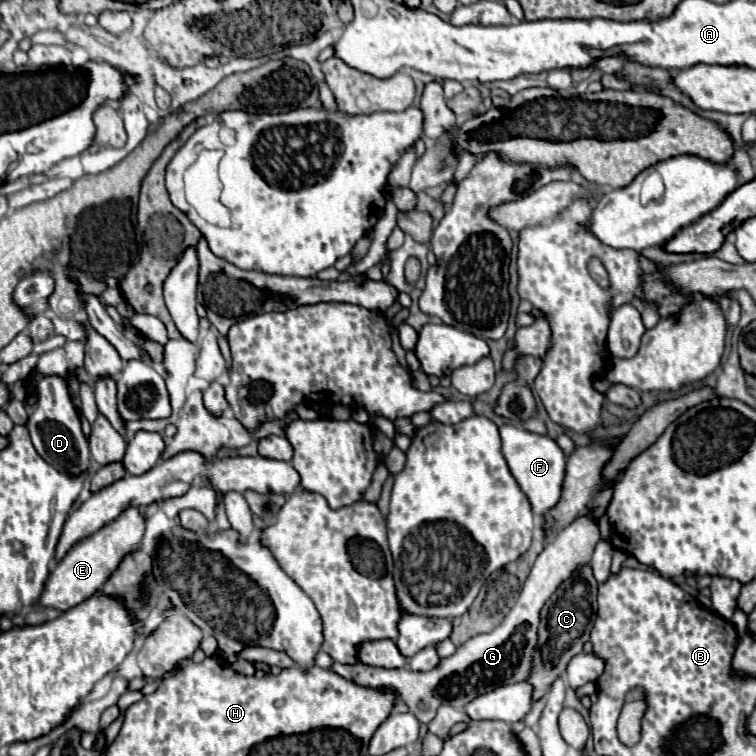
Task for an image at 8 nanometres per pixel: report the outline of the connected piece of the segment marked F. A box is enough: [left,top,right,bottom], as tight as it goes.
[499,424,565,516]

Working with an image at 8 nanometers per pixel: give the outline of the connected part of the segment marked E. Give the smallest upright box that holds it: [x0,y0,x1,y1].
[39,508,147,612]

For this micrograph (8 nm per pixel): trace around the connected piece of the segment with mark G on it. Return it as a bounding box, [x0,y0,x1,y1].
[333,514,601,724]

